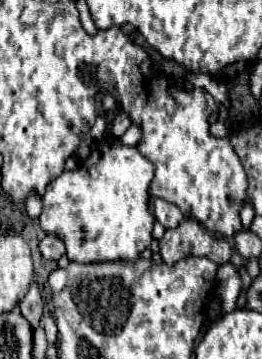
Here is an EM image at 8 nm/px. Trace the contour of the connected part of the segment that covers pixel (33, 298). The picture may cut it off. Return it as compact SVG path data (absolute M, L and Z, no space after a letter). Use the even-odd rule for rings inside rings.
M32 281L28 293L24 295L24 299L18 303L22 315L28 319L28 323L32 327L38 327L40 323L40 317L42 317L42 297L40 297L40 289L38 285Z

